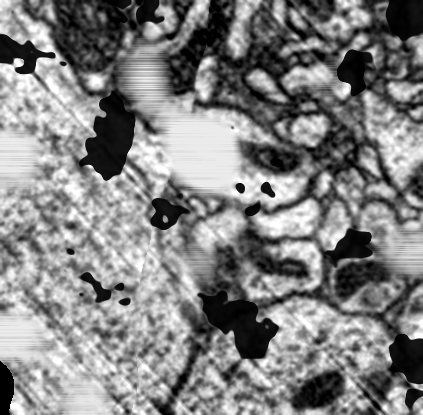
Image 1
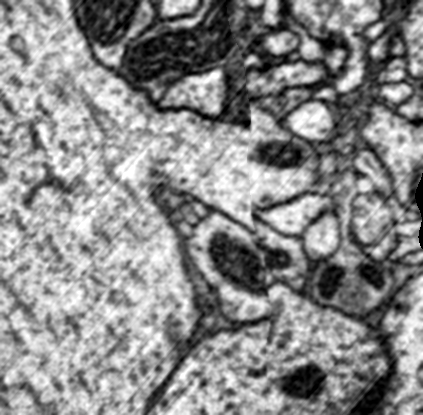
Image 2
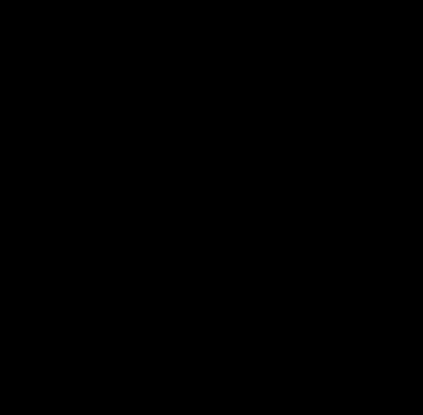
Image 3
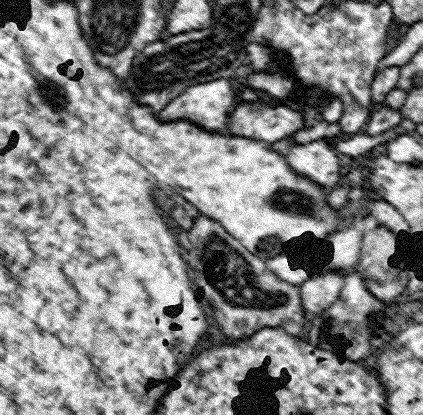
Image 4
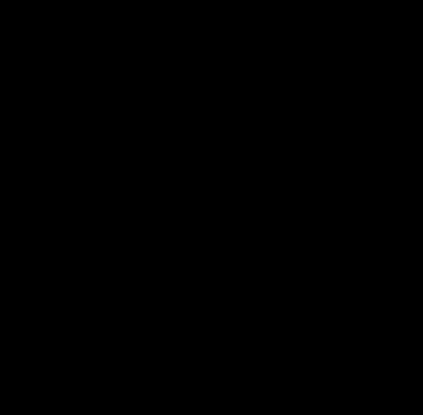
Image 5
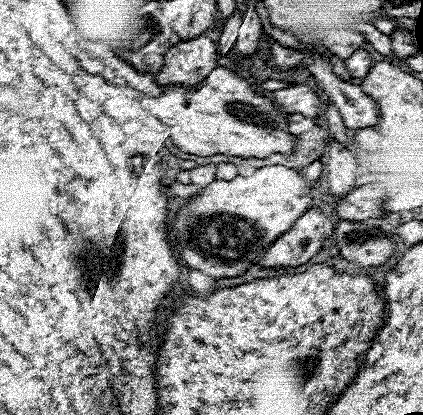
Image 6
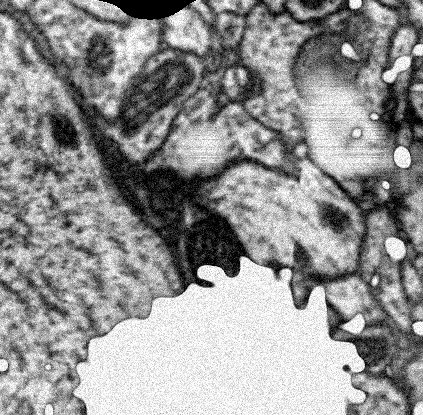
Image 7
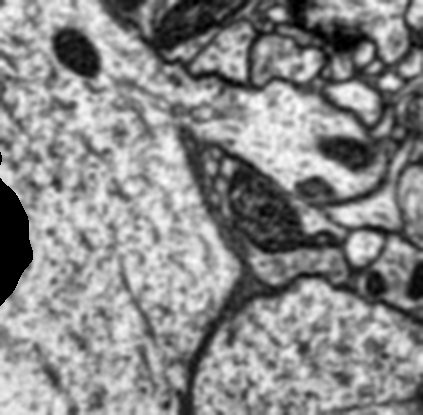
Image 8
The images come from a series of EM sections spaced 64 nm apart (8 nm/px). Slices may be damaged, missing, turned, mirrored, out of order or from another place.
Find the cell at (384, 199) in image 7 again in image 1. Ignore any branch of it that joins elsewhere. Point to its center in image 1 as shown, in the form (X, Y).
(300, 221)

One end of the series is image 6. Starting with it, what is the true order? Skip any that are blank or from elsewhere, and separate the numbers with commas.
6, 1, 2, 4, 8, 7

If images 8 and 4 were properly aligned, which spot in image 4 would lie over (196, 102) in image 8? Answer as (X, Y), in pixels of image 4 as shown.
(161, 149)

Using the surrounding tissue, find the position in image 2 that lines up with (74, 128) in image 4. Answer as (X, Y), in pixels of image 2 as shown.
(70, 124)

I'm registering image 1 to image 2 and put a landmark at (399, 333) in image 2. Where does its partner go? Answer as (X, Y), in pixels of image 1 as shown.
(421, 331)

